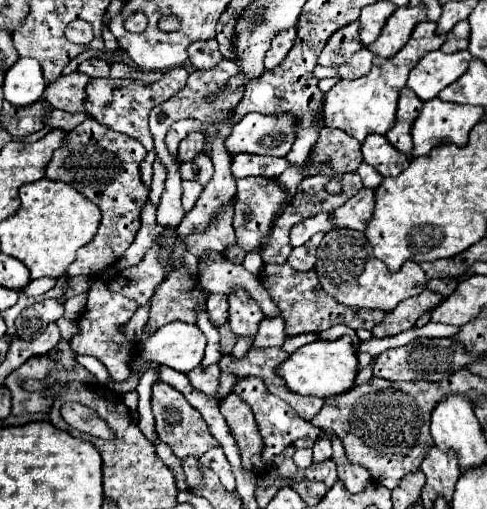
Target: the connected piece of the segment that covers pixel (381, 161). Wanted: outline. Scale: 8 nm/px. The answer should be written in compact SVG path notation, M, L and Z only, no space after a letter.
M370 135L362 143L362 155L382 177L398 177L410 163L410 159L394 149L384 135Z

